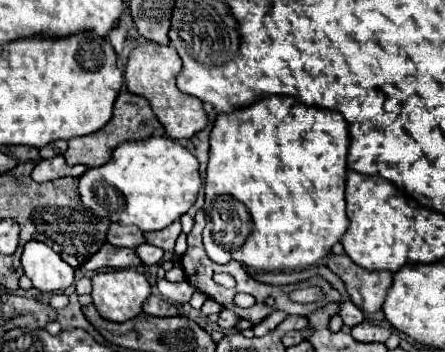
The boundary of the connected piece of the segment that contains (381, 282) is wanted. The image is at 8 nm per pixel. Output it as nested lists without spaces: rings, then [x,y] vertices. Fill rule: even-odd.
[[[332,254],[326,266],[344,280],[350,300],[362,312],[378,312],[382,308],[382,302],[392,286],[392,272],[366,270],[354,264],[346,254]]]

